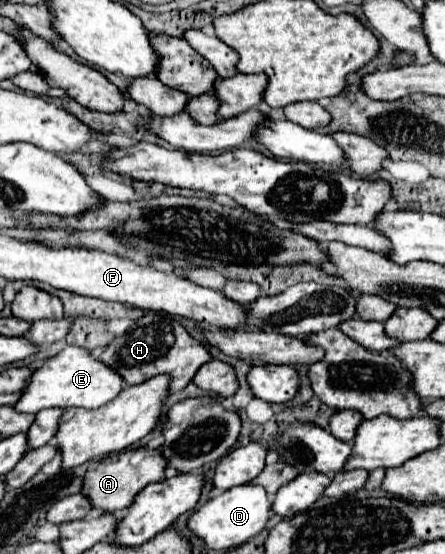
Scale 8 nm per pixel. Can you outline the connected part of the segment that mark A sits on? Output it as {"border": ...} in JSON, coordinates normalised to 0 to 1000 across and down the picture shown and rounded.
{"border":[[[288,810],[256,821],[243,821],[238,829],[220,832],[211,847],[198,847],[184,872],[184,894],[193,894],[207,908],[207,915],[229,919],[238,926],[261,926],[283,919],[292,904],[301,901],[301,890],[310,883],[324,883],[333,872],[351,872],[369,865],[373,836],[364,832],[364,818],[355,810]]]}

